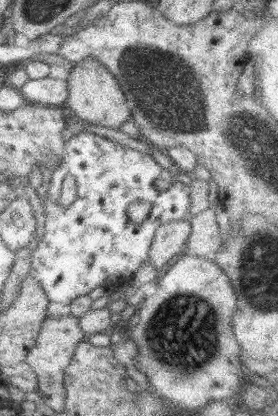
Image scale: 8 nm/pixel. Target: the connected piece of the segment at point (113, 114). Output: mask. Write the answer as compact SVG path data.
M91 57L74 63L66 79L68 83L67 112L68 115L84 123L119 129L132 118L116 78L97 59Z

